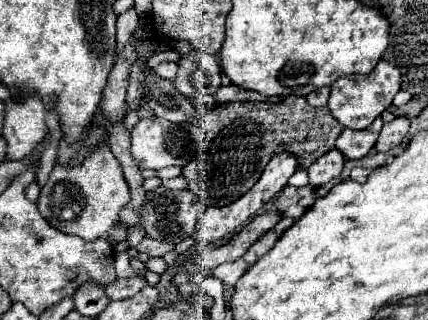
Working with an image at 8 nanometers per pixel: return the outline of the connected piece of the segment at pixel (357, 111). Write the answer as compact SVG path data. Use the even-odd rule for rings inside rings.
M379 60L379 64L375 66L375 70L367 76L343 76L341 80L337 80L337 84L333 84L331 88L331 96L329 96L329 110L333 112L333 116L351 130L363 130L367 126L373 124L373 120L377 116L381 116L381 112L385 108L391 106L393 96L401 90L401 72L397 66L389 64L387 60Z

